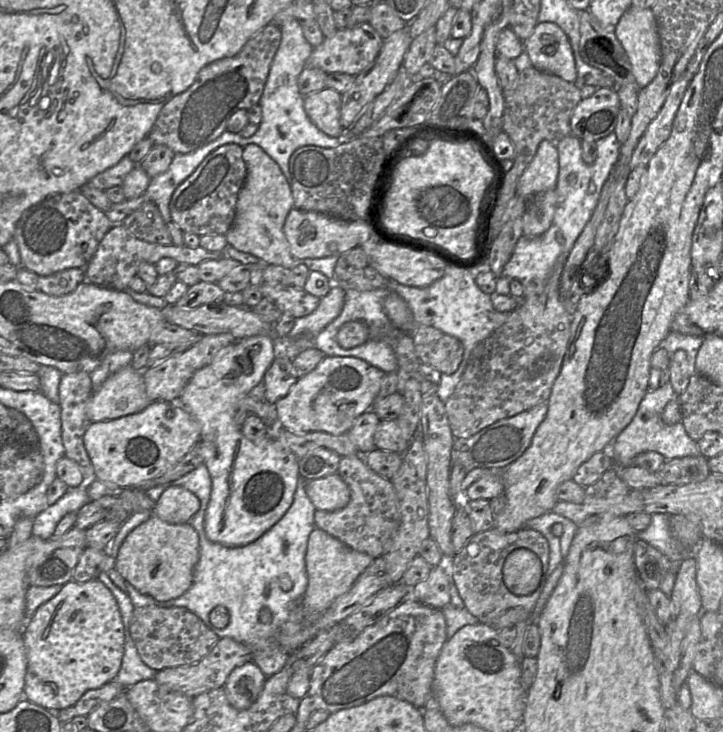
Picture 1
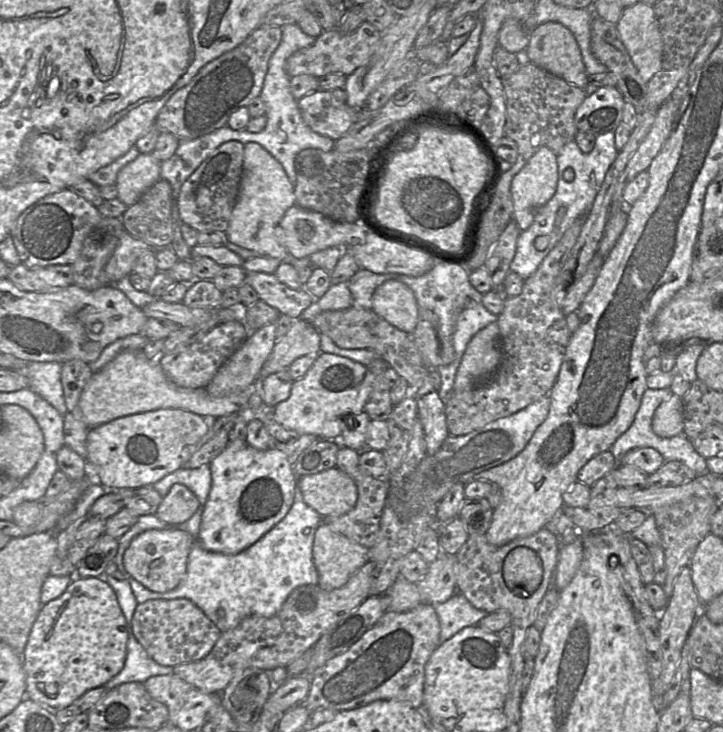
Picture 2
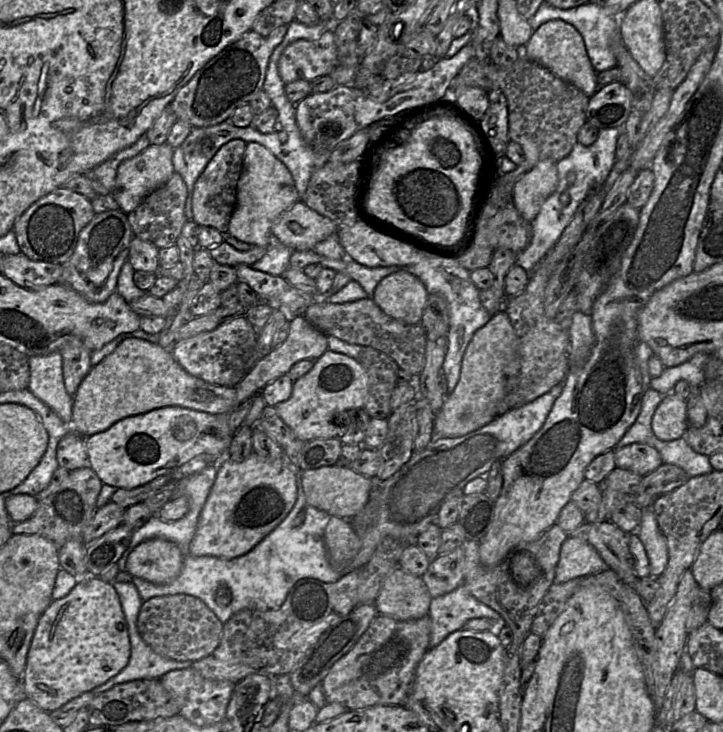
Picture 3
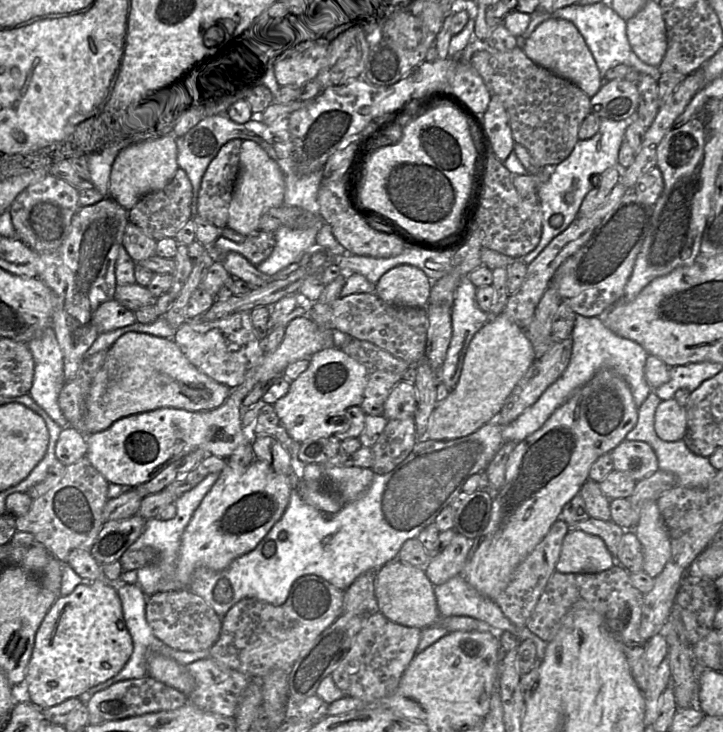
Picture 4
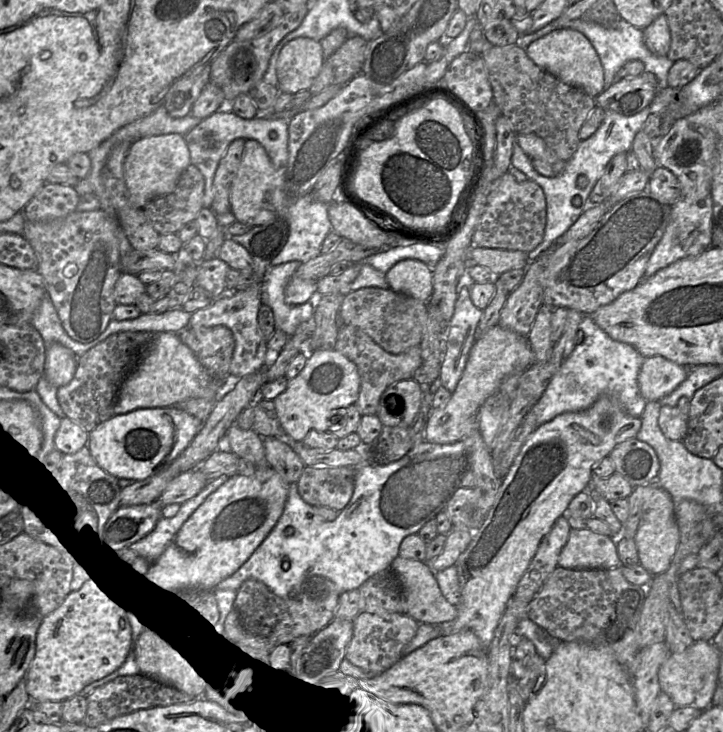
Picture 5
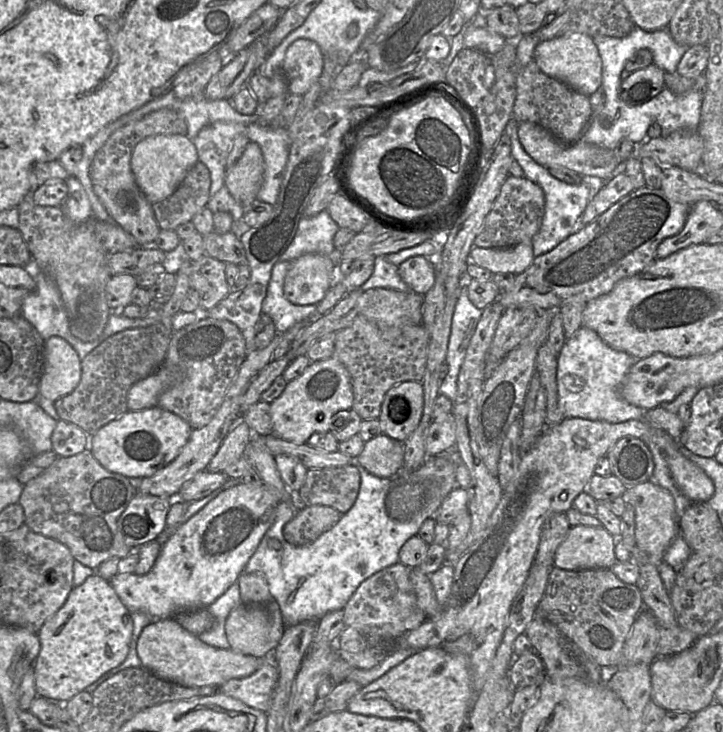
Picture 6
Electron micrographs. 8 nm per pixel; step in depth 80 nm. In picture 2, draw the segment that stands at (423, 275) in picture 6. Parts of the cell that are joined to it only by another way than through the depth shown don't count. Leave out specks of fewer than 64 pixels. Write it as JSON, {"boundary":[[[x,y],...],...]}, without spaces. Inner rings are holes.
{"boundary":[[[397,280],[379,285],[372,296],[372,310],[385,321],[408,334],[418,324],[419,306],[411,288]]]}

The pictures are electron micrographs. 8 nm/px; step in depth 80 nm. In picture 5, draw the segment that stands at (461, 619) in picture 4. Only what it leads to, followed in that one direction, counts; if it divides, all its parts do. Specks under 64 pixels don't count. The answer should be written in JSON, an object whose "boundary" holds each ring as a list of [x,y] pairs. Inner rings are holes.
{"boundary":[[[398,556],[392,562],[389,572],[393,575],[404,602],[403,614],[413,618],[418,624],[438,626],[457,617],[456,607],[448,603],[443,597],[435,579],[435,572],[432,571],[427,563]]]}

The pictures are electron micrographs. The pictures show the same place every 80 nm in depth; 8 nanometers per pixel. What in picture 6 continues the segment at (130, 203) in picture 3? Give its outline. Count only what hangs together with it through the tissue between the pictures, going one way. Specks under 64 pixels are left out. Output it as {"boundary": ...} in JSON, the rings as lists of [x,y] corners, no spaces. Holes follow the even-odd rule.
{"boundary":[[[154,135],[135,146],[131,156],[131,170],[140,190],[153,204],[171,196],[198,161],[196,147],[186,135]]]}

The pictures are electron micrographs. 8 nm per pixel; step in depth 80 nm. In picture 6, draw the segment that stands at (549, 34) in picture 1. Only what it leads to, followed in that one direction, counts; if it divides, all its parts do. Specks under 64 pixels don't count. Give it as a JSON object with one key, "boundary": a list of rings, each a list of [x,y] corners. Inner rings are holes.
{"boundary":[[[566,33],[539,42],[534,50],[534,61],[543,73],[588,97],[602,86],[602,61],[592,38],[585,34]]]}

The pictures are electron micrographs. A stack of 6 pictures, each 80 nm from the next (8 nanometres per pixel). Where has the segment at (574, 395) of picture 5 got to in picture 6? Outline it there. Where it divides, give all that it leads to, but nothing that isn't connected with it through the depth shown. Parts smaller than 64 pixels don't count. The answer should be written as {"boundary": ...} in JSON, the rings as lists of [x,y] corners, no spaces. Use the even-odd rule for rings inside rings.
{"boundary":[[[581,327],[566,339],[557,358],[558,408],[562,415],[610,423],[644,419],[645,411],[621,396],[624,380],[635,360],[609,346],[595,331]]]}

